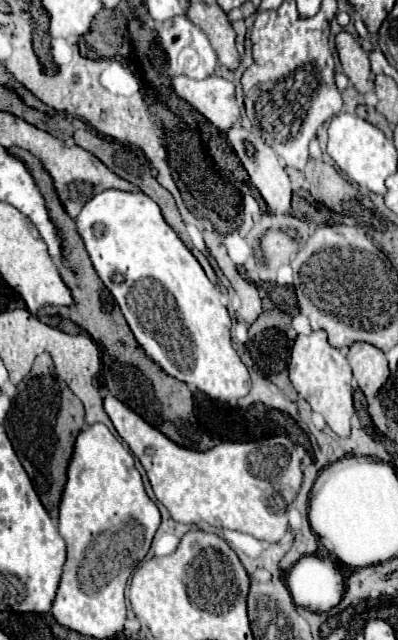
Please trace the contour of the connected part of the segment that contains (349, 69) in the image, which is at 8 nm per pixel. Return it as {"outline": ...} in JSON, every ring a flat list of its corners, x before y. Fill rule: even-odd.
{"outline":[[340,31,336,35,336,49,340,55,340,63,344,67,344,73,348,75,350,83,360,91,368,93,372,89,372,79,370,79,370,63,368,63,368,53,360,47,360,43,346,31]]}

